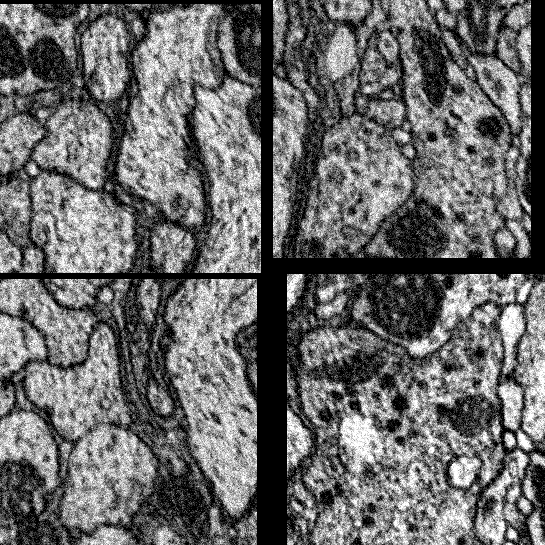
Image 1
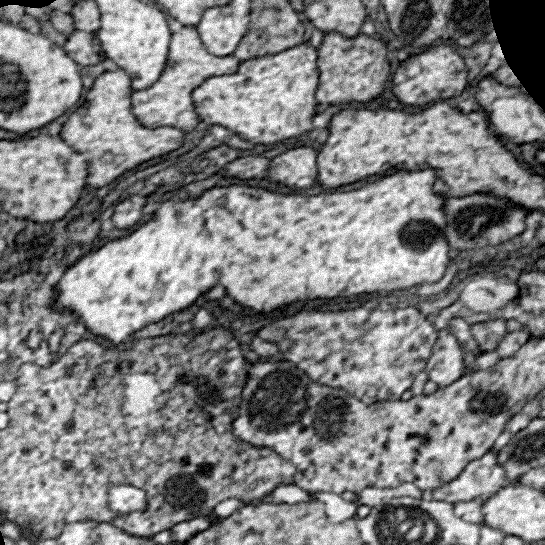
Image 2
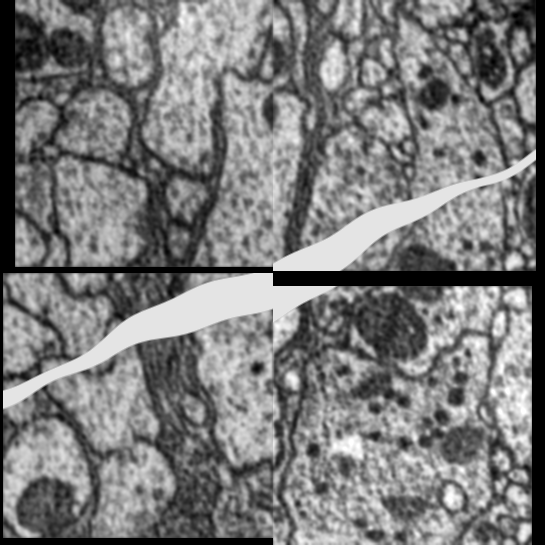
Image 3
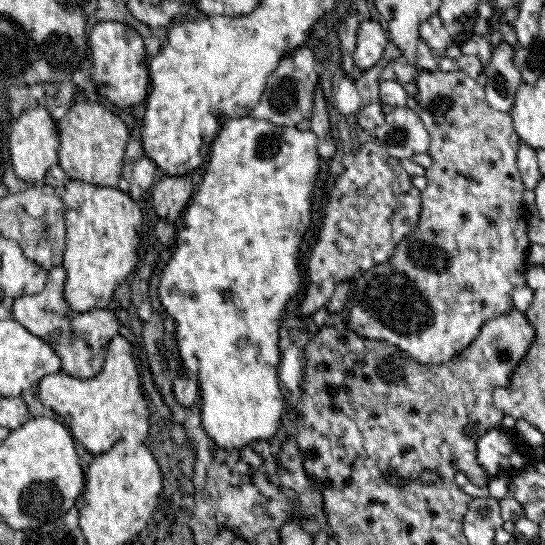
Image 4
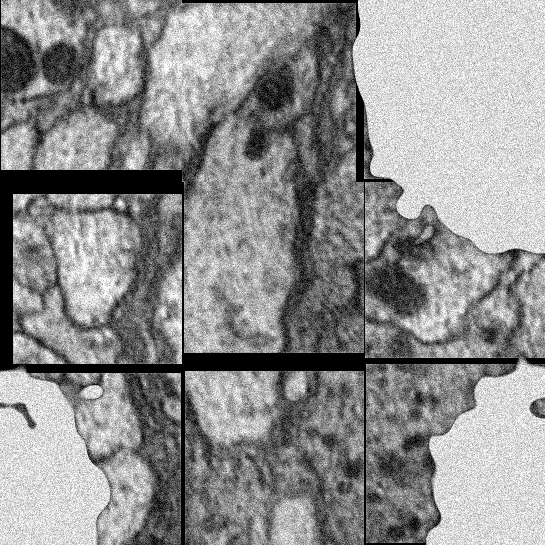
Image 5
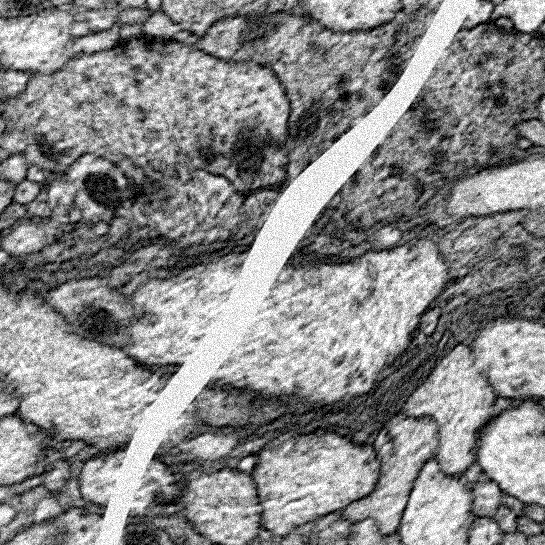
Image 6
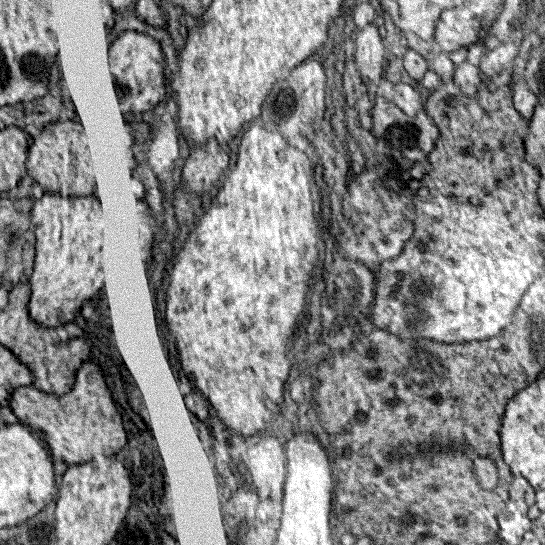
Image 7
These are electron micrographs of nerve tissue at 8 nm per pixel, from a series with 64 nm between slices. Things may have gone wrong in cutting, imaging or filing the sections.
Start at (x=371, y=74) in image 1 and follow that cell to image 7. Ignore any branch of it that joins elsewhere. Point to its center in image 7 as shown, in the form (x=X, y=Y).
(x=407, y=99)

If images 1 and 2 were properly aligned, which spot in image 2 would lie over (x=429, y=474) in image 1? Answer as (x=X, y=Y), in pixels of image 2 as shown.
(x=118, y=464)

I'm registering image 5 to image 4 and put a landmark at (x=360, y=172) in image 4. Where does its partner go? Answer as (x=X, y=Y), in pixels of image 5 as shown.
(x=336, y=181)

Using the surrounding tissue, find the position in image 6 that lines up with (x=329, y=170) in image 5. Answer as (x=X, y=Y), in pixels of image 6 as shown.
(x=145, y=234)

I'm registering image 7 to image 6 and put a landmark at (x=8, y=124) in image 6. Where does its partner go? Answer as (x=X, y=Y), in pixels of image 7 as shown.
(x=485, y=75)

